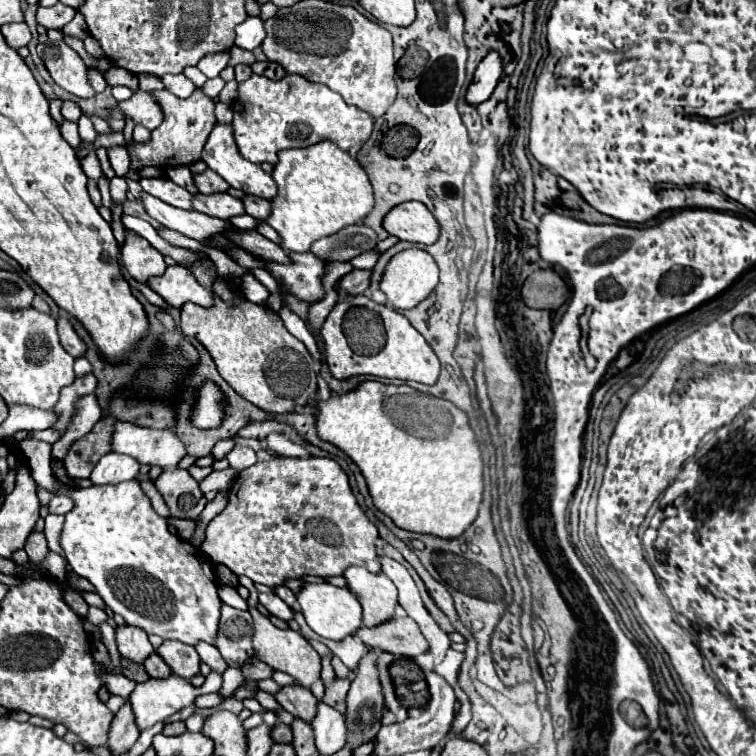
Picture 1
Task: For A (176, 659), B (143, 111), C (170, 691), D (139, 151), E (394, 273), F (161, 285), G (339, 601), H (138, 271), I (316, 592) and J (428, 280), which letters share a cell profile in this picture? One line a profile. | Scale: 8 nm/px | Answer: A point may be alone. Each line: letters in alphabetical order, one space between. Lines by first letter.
A
B
C
D
E J
F
G I
H

